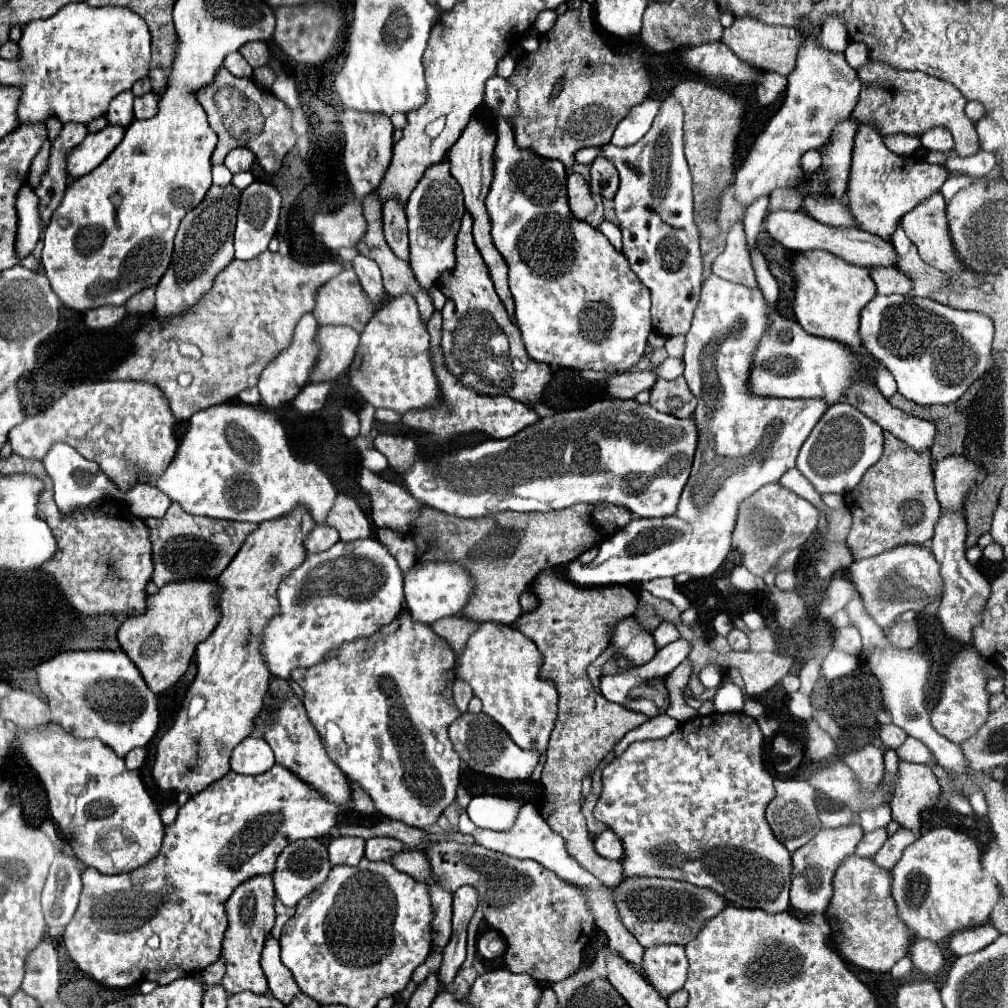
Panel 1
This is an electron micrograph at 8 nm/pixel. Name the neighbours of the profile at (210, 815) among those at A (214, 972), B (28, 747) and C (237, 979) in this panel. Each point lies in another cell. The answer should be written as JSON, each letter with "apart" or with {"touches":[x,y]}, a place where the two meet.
{"A":{"touches":[210,963]},"B":{"touches":[135,868]},"C":{"touches":[226,901]}}

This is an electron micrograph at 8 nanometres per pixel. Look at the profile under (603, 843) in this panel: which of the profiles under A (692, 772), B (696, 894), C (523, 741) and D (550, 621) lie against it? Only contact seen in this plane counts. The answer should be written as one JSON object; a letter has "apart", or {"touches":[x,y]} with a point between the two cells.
{"A":{"touches":[619,839]},"B":"apart","C":"apart","D":{"touches":[599,854]}}

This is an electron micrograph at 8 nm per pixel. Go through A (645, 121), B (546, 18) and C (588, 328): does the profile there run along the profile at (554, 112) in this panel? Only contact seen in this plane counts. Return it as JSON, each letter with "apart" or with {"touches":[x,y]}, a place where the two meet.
{"A":{"touches":[627,114]},"B":{"touches":[551,28]},"C":{"touches":[536,152]}}

